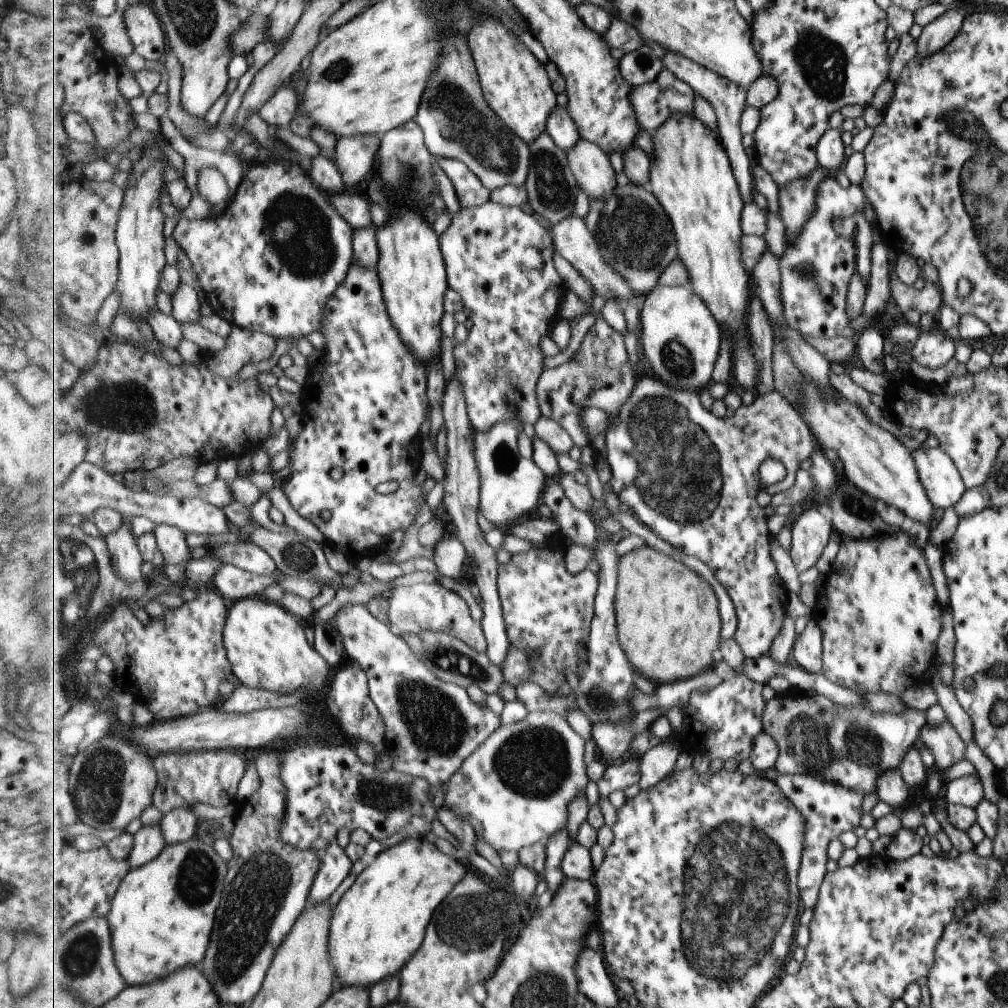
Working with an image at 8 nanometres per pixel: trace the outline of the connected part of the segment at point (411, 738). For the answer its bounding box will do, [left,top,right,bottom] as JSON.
[334,604,501,789]

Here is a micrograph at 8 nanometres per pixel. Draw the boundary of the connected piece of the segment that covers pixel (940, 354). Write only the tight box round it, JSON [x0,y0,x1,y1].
[908,328,955,369]

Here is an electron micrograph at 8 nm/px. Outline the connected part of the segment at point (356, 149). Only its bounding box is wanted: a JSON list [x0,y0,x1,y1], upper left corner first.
[333,135,382,186]

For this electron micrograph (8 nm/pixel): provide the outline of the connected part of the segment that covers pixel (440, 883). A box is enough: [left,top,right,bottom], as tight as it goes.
[329,837,467,989]

